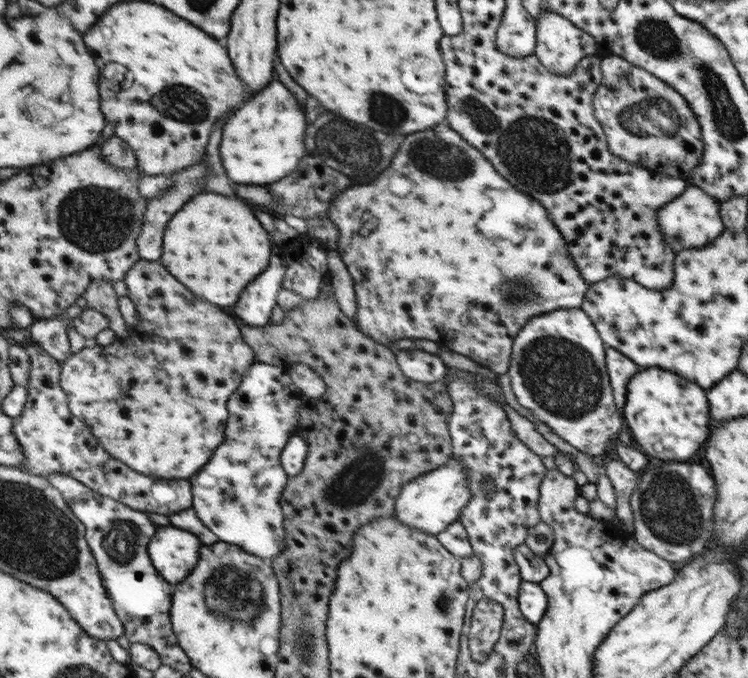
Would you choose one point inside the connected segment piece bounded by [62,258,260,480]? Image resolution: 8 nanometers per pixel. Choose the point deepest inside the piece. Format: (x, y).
(160, 406)

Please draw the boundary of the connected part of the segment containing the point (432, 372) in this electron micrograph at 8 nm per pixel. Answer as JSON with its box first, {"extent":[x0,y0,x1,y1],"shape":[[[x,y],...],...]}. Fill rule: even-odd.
{"extent":[396,350,449,382],"shape":[[[396,350],[396,358],[401,372],[416,382],[442,381],[449,370],[440,356],[422,350]]]}

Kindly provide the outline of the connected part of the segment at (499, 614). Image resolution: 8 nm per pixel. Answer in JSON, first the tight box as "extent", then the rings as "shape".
{"extent":[469,598,503,662],"shape":[[[481,598],[473,609],[469,630],[472,660],[484,662],[499,640],[503,625],[503,608],[498,602]]]}

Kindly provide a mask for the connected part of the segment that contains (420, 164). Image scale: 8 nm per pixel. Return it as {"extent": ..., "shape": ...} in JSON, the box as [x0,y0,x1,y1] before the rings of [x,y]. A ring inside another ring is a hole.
{"extent":[324,124,590,375],"shape":[[[439,124],[434,128],[407,134],[400,142],[402,146],[398,154],[394,156],[388,170],[384,170],[372,184],[349,186],[346,190],[339,192],[333,198],[327,213],[324,214],[324,218],[329,218],[340,231],[336,251],[340,253],[341,259],[356,282],[357,311],[353,320],[365,336],[384,347],[389,347],[390,342],[400,340],[400,338],[427,339],[434,341],[439,347],[446,347],[474,360],[476,364],[490,369],[497,375],[505,373],[510,367],[514,338],[529,323],[529,320],[533,316],[540,316],[561,308],[581,308],[590,284],[586,282],[575,265],[566,240],[563,239],[554,220],[550,218],[545,206],[534,197],[508,184],[509,181],[494,168],[494,164],[483,155],[483,152],[474,148],[450,124]],[[400,174],[406,174],[406,194],[392,192],[392,178]],[[372,218],[376,220],[376,228],[370,234],[364,234],[364,224]]]}

